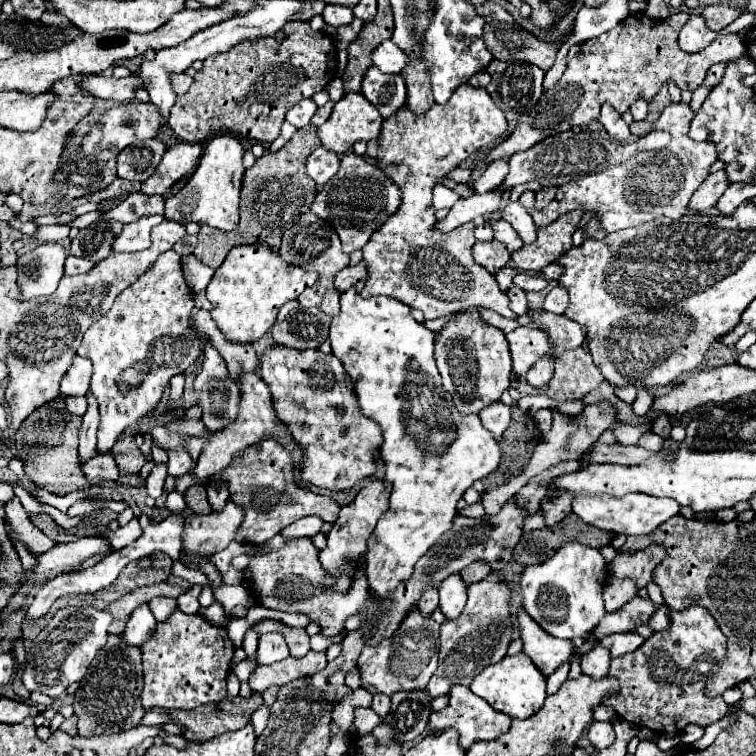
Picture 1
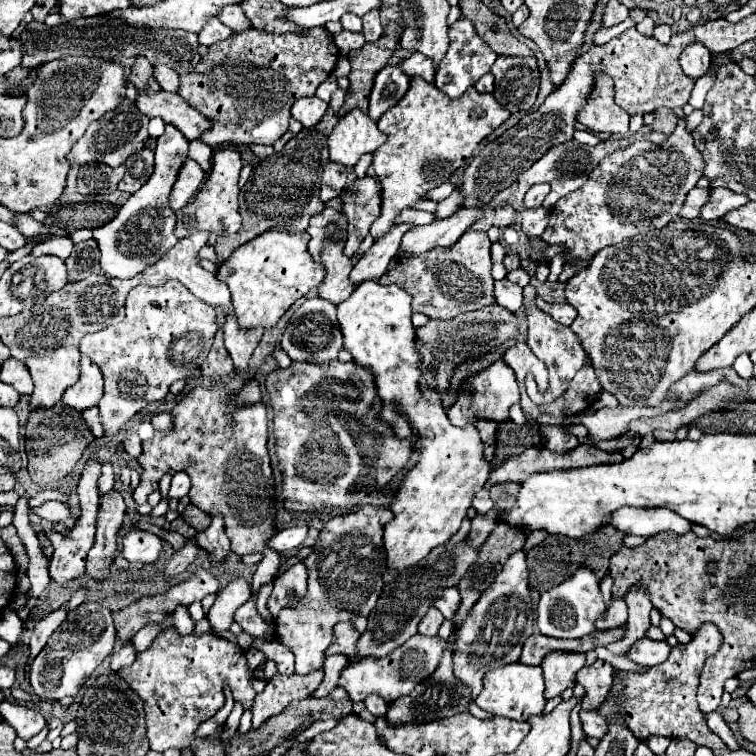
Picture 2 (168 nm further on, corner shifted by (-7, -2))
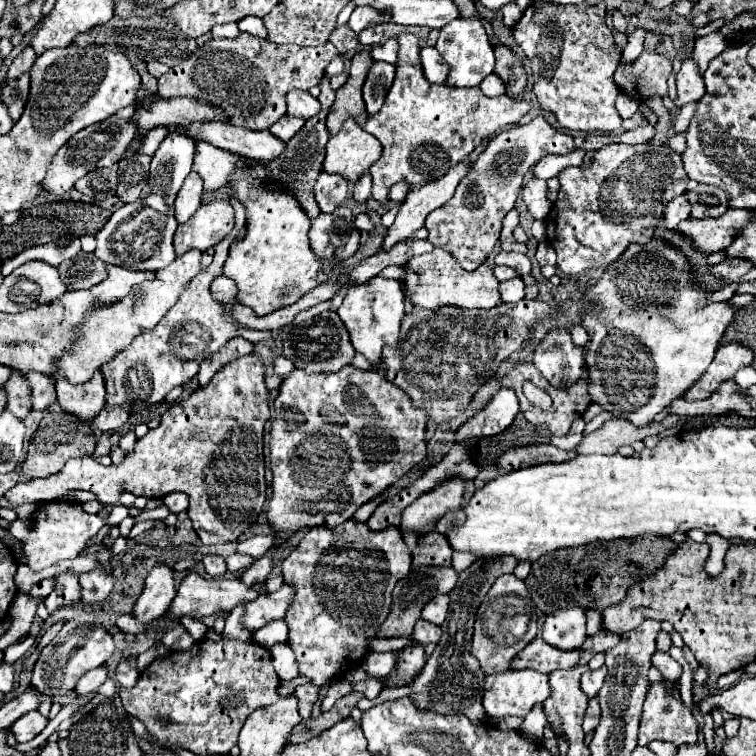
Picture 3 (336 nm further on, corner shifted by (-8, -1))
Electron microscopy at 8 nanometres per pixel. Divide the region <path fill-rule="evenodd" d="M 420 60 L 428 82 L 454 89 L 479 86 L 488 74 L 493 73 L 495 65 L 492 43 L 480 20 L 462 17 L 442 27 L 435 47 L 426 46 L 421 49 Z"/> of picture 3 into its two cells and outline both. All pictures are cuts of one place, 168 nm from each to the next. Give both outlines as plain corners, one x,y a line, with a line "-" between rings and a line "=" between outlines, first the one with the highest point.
458,17
446,24
440,30
435,48
447,66
450,66
450,72
445,81
448,87
457,89
458,87
479,86
488,74
493,73
495,55
492,43
489,42
486,29
480,20
=
426,46
420,51
422,70
428,82
437,85
445,85
450,72
450,66
443,61
442,56
435,47

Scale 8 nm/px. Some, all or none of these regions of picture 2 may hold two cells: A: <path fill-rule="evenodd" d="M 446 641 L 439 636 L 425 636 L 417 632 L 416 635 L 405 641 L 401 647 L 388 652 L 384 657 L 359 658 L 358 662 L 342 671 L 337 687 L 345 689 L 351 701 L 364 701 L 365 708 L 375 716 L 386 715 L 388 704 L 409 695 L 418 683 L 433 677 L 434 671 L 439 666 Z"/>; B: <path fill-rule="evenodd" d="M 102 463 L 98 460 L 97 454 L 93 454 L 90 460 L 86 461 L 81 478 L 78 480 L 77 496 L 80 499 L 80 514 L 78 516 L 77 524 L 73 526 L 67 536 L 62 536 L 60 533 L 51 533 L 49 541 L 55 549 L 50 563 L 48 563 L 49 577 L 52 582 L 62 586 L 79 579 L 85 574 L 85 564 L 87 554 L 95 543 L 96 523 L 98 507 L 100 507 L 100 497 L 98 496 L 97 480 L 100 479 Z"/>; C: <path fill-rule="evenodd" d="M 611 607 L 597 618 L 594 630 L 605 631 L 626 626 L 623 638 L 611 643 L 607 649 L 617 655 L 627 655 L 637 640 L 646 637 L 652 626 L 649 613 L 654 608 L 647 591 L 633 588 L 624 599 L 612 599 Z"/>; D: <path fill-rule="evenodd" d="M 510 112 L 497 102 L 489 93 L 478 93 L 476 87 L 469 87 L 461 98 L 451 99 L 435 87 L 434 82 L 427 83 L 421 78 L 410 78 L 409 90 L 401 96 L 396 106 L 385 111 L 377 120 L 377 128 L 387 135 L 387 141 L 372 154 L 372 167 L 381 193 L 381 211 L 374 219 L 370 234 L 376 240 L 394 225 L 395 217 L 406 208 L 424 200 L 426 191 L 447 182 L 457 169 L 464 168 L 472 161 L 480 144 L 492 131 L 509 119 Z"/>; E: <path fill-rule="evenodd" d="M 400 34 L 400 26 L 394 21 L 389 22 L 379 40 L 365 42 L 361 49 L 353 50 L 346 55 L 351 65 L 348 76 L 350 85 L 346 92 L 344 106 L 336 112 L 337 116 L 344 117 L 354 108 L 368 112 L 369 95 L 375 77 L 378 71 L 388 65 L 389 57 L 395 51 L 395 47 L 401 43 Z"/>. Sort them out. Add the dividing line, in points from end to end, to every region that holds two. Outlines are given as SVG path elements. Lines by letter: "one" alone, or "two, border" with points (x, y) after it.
A: two, border (363, 700), (369, 694), (376, 693), (387, 704)
B: one
C: two, border (624, 599), (627, 610), (626, 625)
D: one
E: one

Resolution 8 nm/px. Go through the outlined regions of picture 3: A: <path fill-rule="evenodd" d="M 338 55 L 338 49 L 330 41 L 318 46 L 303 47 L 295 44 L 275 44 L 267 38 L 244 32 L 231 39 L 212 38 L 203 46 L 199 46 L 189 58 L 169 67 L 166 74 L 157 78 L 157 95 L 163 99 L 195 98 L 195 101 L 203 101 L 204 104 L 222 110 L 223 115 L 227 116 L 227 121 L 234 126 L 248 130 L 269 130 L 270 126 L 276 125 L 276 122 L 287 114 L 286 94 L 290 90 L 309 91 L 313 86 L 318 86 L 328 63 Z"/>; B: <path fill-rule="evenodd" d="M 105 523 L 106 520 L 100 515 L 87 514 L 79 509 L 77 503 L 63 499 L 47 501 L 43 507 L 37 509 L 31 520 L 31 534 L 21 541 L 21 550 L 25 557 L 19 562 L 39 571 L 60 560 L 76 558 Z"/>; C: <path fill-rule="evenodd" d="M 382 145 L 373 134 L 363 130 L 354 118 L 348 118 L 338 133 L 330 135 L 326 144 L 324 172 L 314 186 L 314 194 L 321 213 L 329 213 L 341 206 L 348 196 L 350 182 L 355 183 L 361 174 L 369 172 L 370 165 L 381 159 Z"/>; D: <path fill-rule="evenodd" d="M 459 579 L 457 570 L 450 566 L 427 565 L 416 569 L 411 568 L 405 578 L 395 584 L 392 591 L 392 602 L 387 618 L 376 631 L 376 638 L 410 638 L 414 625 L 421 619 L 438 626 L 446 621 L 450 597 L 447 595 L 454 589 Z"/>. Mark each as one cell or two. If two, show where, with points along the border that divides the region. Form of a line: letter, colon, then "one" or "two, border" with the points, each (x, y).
A: one
B: one
C: two, border (325, 171), (339, 173), (349, 182)
D: two, border (446, 595), (437, 594), (421, 610), (421, 618)

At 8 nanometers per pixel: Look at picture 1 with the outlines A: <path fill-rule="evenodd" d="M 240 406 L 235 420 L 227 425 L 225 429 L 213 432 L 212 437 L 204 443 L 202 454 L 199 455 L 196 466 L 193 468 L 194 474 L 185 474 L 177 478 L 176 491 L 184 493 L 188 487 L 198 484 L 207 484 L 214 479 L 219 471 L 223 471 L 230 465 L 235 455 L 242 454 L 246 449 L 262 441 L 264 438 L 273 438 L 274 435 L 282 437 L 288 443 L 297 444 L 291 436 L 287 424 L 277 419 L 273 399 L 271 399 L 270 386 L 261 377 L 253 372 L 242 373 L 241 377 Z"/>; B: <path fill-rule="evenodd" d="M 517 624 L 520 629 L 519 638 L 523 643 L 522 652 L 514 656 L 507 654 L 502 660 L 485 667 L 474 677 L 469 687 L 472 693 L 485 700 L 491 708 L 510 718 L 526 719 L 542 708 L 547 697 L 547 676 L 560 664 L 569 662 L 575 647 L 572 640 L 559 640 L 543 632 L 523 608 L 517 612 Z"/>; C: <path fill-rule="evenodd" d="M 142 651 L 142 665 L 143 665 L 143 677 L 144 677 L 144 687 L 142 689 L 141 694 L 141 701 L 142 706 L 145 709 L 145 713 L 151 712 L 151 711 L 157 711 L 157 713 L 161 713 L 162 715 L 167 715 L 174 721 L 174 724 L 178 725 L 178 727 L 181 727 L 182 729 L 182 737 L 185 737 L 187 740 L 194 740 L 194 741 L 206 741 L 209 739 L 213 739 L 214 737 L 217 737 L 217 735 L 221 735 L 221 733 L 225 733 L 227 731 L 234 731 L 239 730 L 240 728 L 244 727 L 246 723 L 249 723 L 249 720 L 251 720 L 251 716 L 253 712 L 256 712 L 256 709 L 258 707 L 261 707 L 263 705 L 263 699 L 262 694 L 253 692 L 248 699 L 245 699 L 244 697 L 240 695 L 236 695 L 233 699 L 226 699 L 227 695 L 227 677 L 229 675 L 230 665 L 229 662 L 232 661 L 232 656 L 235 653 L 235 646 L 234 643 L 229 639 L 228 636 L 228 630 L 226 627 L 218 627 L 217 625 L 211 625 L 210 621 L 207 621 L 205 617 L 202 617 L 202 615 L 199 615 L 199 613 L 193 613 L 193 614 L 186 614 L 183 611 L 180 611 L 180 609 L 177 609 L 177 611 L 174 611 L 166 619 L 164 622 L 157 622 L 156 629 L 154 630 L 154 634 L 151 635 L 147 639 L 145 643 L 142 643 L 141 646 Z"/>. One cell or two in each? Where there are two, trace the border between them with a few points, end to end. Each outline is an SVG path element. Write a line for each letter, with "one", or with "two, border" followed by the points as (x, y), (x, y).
A: one
B: two, border (522, 652), (533, 664), (546, 676)
C: two, border (224, 698), (215, 702), (205, 702), (190, 709), (149, 707), (145, 710)

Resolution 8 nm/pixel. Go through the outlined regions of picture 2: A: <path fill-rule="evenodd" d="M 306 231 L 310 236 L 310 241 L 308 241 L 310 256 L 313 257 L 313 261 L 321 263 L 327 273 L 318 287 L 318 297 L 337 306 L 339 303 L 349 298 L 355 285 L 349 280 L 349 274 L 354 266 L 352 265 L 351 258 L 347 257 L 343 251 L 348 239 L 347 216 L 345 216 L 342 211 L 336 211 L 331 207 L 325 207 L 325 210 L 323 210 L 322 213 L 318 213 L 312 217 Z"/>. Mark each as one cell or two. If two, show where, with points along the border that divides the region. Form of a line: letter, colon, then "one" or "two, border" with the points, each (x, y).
A: one

